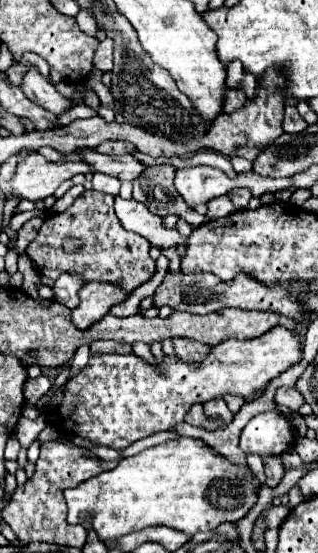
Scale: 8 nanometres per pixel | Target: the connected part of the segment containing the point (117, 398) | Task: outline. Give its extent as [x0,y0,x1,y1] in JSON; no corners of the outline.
[49,325,301,449]

